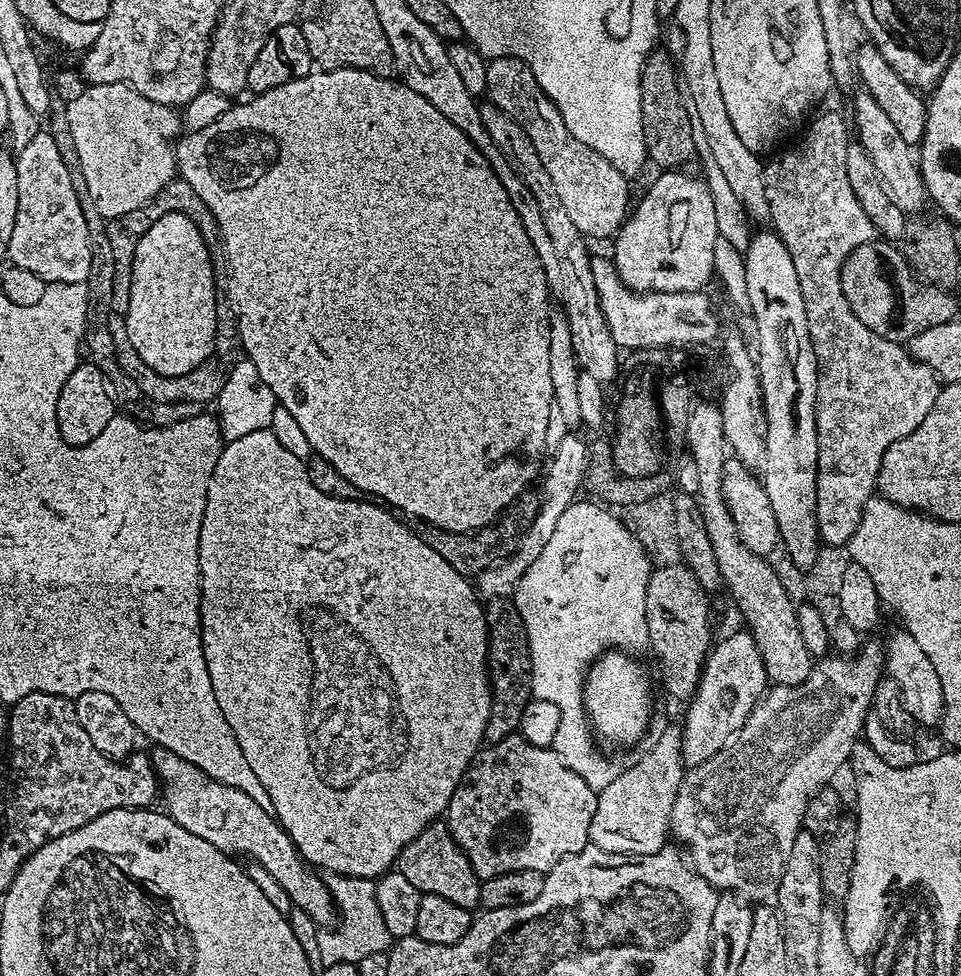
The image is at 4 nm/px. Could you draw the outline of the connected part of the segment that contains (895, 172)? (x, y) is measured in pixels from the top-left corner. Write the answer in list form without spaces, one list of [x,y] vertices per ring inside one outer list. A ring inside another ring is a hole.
[[[861,94],[857,98],[856,118],[865,151],[872,157],[874,166],[878,166],[878,174],[882,174],[884,184],[892,191],[896,205],[909,213],[922,211],[924,203],[927,205],[930,197],[928,187],[924,185],[919,147],[906,142],[906,138],[902,138],[902,133],[894,127],[894,122],[890,122],[889,115],[882,110],[882,106],[878,106],[878,102],[870,95]]]

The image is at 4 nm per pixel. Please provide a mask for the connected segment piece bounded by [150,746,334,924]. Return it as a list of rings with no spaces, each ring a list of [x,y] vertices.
[[[156,746],[152,750],[150,759],[153,768],[156,769],[159,783],[162,785],[162,804],[163,800],[165,804],[163,807],[166,809],[167,815],[178,822],[178,826],[190,830],[190,834],[198,834],[198,838],[206,838],[206,842],[210,842],[210,846],[214,846],[219,852],[235,854],[237,857],[248,856],[249,861],[255,861],[262,866],[262,869],[266,870],[266,873],[270,874],[278,882],[278,885],[282,886],[283,890],[286,890],[292,899],[293,905],[304,910],[309,921],[316,922],[317,920],[320,924],[331,922],[332,912],[334,916],[334,901],[332,893],[328,890],[327,883],[315,876],[317,873],[313,871],[308,861],[300,855],[300,851],[296,849],[294,842],[288,837],[279,820],[263,803],[260,805],[251,796],[251,791],[244,792],[238,790],[236,786],[226,786],[208,776],[198,766],[183,760],[178,754],[174,754],[165,746]]]

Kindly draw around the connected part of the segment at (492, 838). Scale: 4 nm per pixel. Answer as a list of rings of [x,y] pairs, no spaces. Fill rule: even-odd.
[[[519,742],[520,744],[512,744],[480,777],[477,778],[476,784],[480,789],[476,792],[476,797],[472,800],[472,805],[464,812],[464,817],[456,824],[456,832],[454,831],[454,839],[464,853],[470,858],[474,870],[479,872],[481,877],[491,878],[493,876],[506,876],[511,872],[522,872],[524,870],[534,870],[545,874],[551,873],[551,868],[555,864],[560,864],[564,859],[575,858],[589,847],[592,839],[592,823],[596,818],[596,810],[598,807],[598,792],[584,781],[583,775],[579,771],[576,772],[572,768],[564,765],[565,757],[555,752],[552,747],[539,748],[527,742]]]

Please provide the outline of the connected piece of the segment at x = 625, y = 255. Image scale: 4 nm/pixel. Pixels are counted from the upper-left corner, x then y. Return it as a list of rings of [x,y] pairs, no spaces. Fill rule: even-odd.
[[[664,170],[644,196],[640,210],[625,223],[615,237],[614,261],[621,280],[635,292],[697,292],[707,289],[708,279],[717,271],[715,246],[722,240],[718,218],[715,217],[716,198],[703,179],[691,180],[684,170]]]

